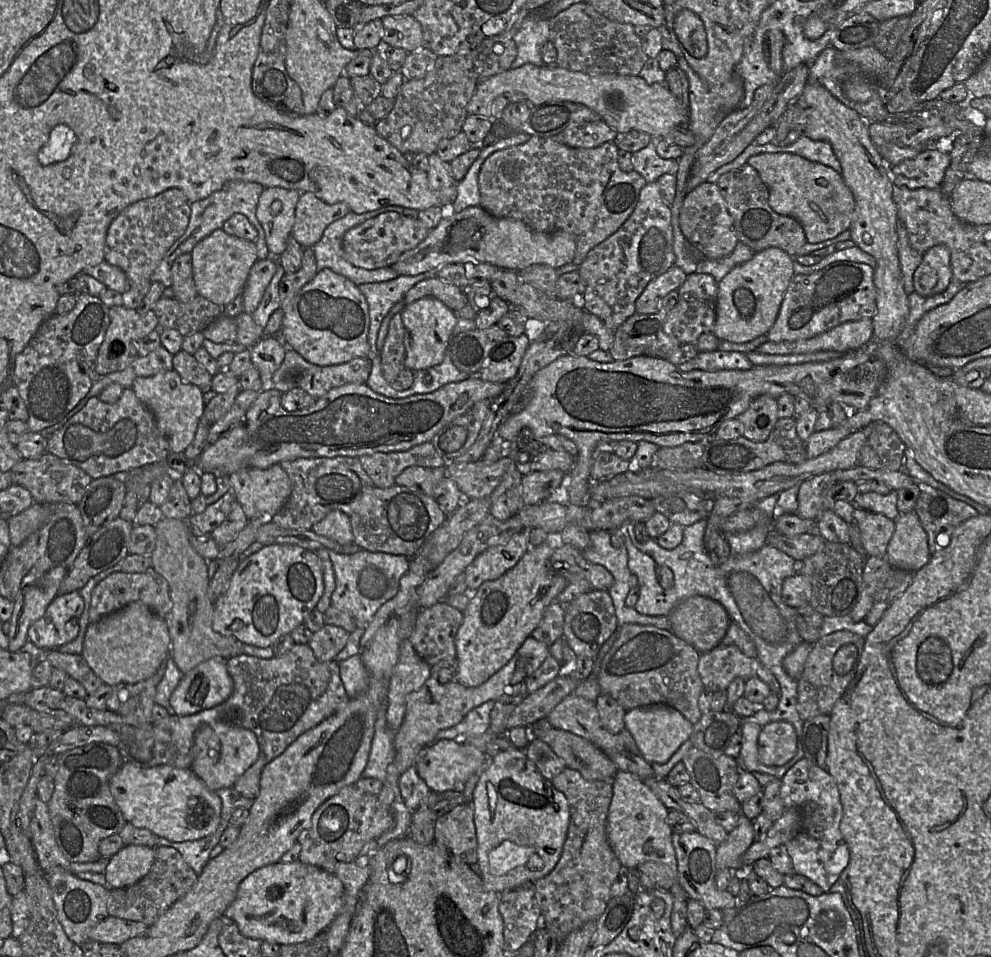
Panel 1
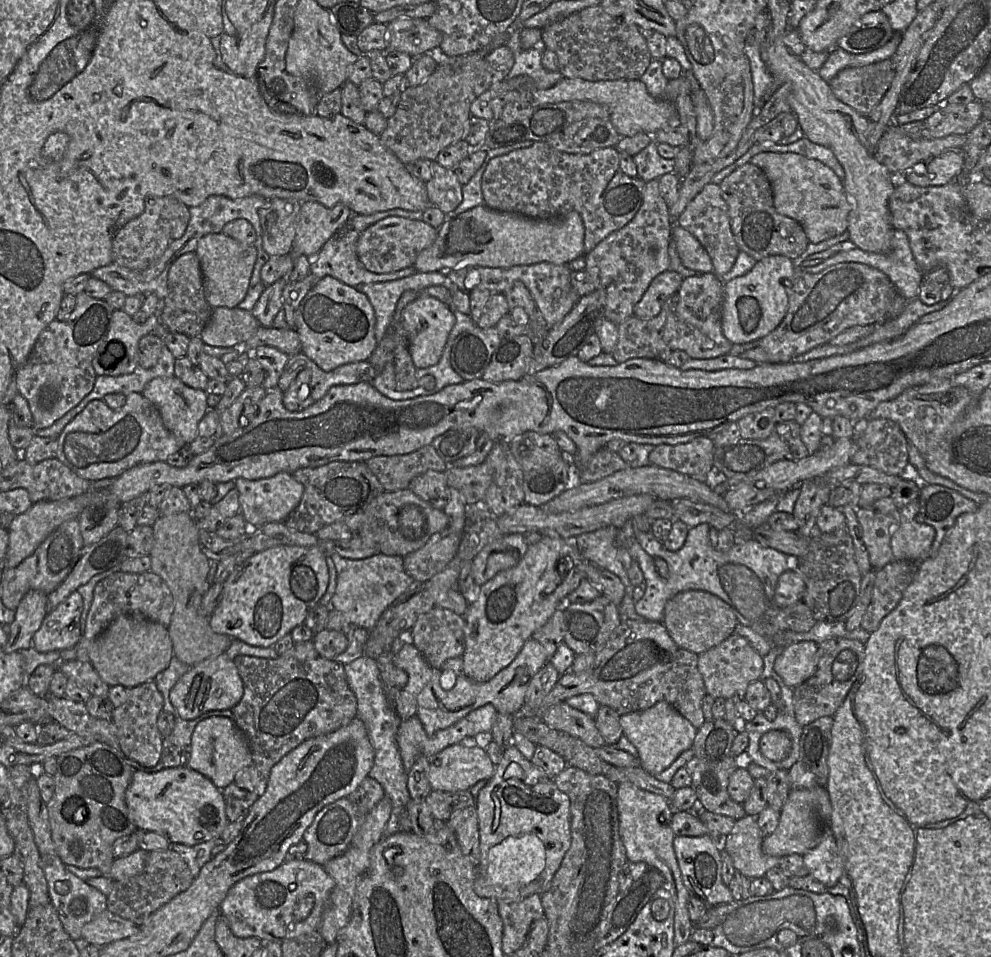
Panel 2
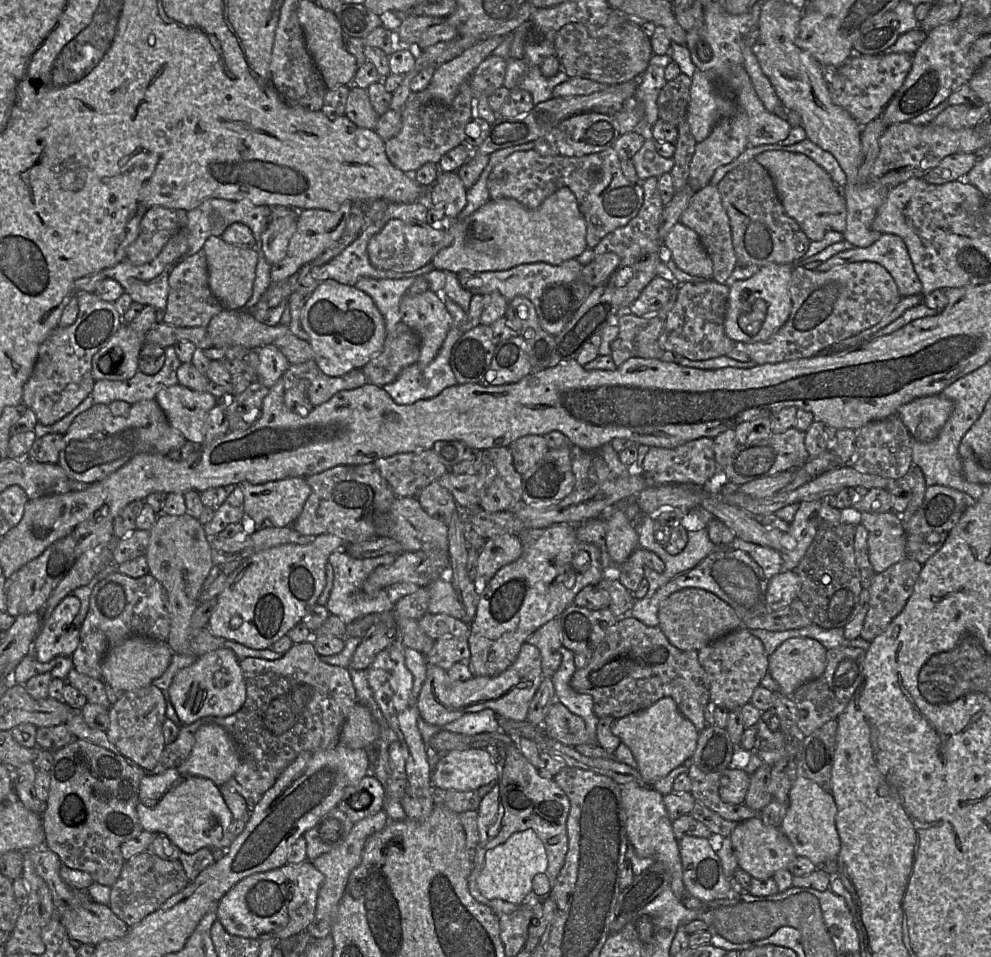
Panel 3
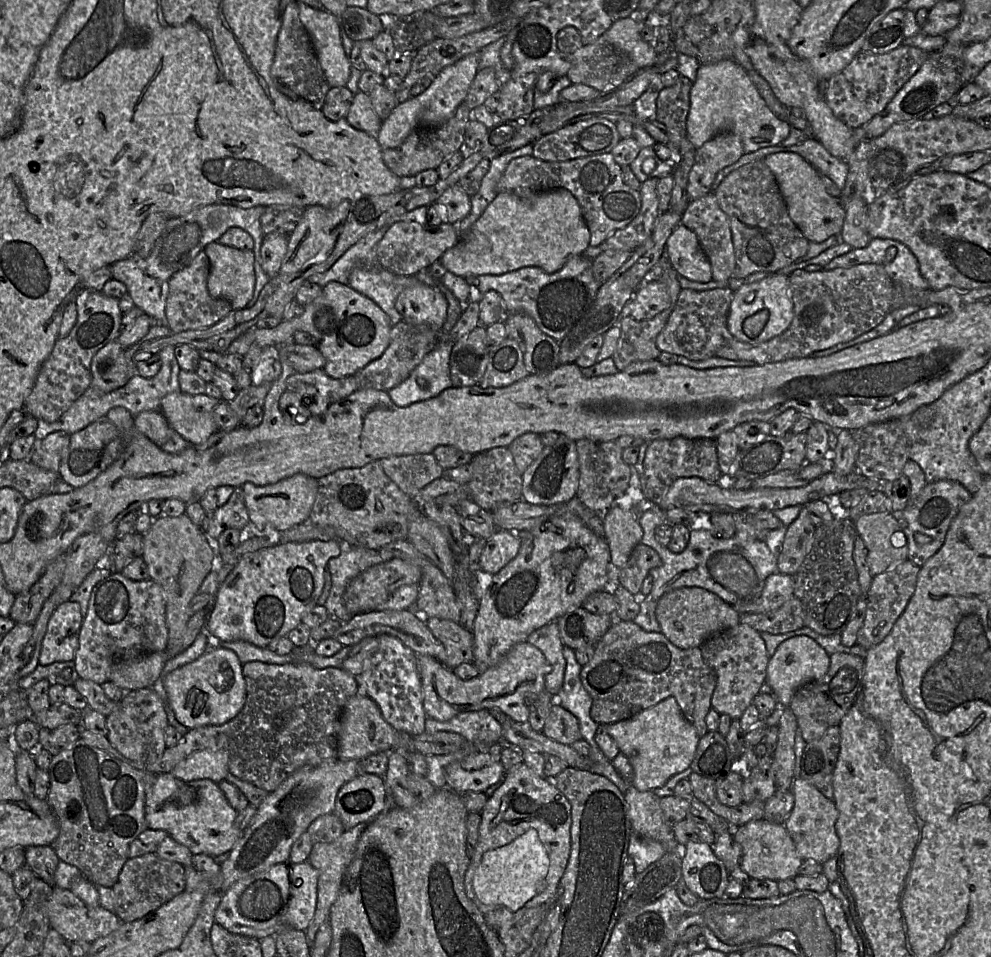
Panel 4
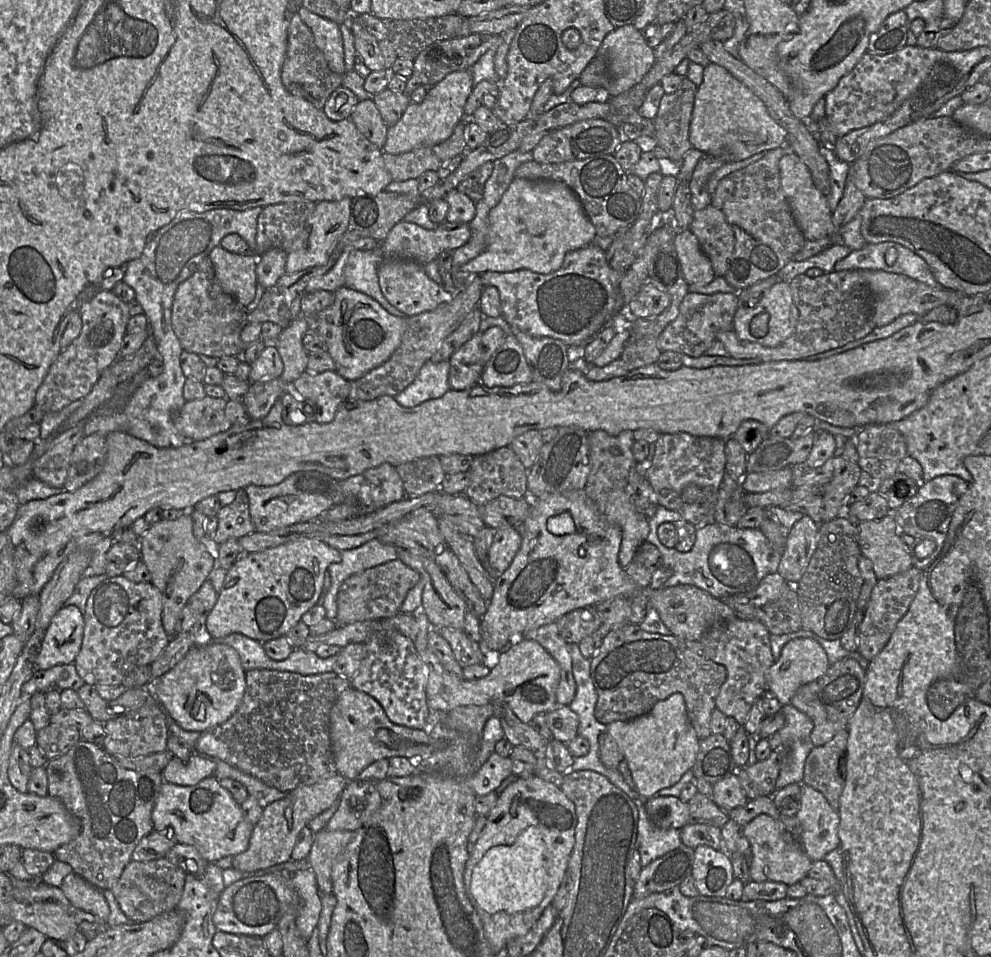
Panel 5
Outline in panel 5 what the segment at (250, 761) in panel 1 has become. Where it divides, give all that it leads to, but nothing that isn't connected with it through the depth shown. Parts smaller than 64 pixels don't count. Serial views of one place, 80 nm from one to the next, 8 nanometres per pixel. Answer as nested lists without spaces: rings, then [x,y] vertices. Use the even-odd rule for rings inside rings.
[[[194,752],[184,761],[174,757],[161,772],[165,782],[181,786],[193,786],[203,779],[214,776],[214,759]]]

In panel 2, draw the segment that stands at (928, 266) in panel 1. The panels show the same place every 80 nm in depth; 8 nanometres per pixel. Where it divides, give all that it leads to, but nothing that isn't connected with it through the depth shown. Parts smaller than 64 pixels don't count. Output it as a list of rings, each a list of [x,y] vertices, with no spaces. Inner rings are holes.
[[[937,266],[923,274],[918,297],[924,304],[936,304],[952,298],[954,294],[955,288],[944,266]]]

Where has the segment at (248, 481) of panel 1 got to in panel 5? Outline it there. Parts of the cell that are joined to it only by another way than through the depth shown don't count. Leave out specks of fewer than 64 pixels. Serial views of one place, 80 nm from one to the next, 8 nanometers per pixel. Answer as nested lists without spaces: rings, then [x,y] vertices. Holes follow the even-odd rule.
[[[298,471],[273,486],[246,486],[244,489],[249,499],[249,513],[255,531],[267,533],[317,519],[323,512],[344,502],[340,482],[317,471]]]

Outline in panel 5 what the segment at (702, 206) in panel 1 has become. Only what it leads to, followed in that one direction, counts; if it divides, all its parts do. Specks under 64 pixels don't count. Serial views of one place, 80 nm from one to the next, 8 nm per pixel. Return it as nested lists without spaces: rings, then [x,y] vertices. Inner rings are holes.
[[[712,204],[695,210],[690,230],[710,259],[715,276],[724,276],[733,259],[735,246],[734,232],[724,213]]]

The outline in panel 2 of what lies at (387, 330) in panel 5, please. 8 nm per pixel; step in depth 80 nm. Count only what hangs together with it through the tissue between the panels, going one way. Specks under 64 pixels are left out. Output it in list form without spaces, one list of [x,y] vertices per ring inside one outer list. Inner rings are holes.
[[[332,276],[318,279],[302,300],[294,330],[301,342],[301,352],[323,371],[345,364],[367,361],[376,349],[375,313],[368,297],[355,287]]]

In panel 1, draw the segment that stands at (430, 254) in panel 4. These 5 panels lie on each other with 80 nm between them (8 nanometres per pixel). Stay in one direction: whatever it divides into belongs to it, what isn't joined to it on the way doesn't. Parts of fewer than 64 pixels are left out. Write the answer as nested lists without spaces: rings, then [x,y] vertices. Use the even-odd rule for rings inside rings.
[[[387,212],[370,218],[345,232],[342,241],[344,257],[356,267],[367,270],[391,267],[406,251],[415,248],[430,229],[417,218]]]

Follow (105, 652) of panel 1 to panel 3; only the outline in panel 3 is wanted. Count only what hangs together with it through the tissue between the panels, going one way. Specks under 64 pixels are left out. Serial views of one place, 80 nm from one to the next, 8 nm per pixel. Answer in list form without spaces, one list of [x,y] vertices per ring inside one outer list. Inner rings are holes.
[[[134,635],[113,646],[102,661],[102,681],[114,689],[126,692],[151,685],[170,665],[173,651],[167,640],[153,640]]]

